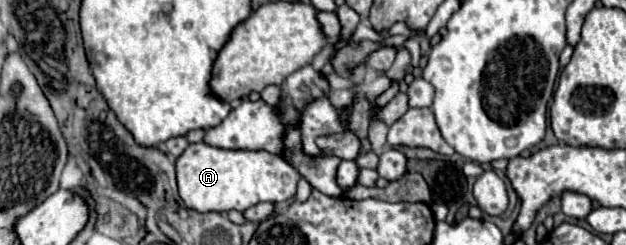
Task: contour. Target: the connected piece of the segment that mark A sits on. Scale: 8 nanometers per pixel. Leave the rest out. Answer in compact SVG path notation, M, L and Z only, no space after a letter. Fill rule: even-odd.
M194 143L178 157L176 179L186 207L198 213L226 213L232 209L244 213L248 207L262 201L278 203L292 199L302 175L286 159L266 151L232 151Z

